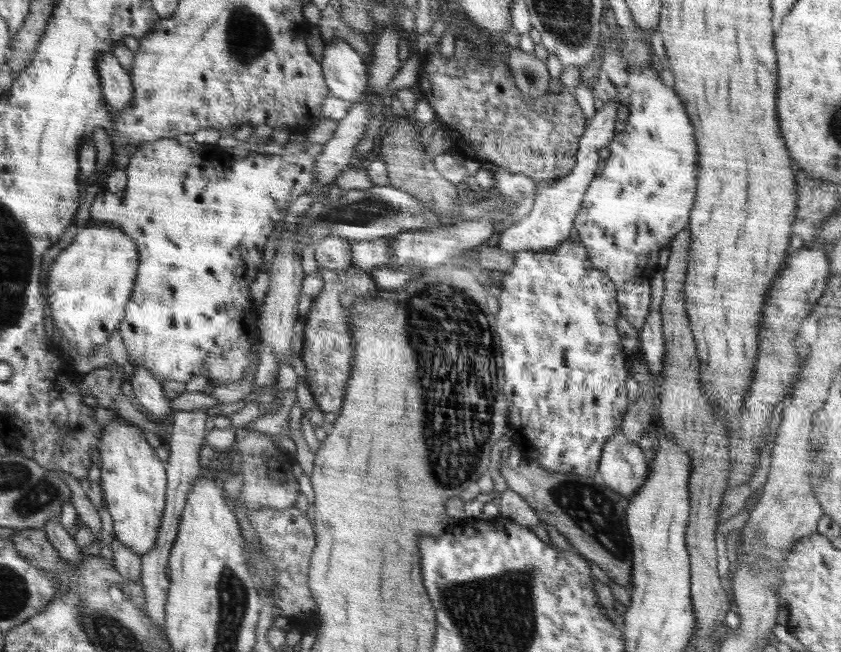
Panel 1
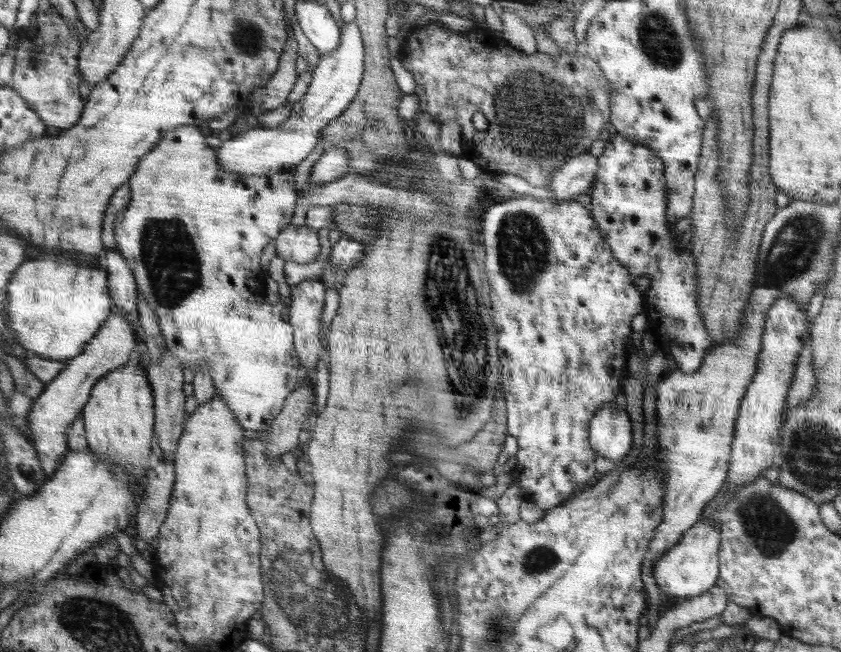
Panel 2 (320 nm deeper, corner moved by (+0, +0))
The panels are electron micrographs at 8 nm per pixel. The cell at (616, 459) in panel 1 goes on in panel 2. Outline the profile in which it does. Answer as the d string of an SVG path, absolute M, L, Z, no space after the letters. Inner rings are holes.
M615 402L597 411L593 416L594 430L589 430L589 442L594 442L594 450L600 456L619 463L633 446L630 417Z

